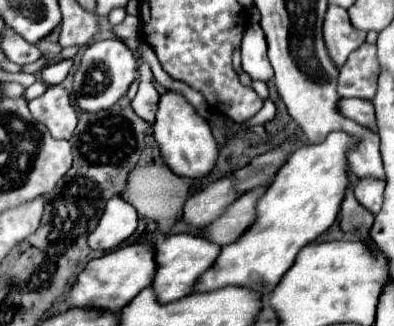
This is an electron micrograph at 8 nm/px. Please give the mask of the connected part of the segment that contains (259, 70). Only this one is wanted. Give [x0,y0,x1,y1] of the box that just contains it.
[242,24,272,82]

